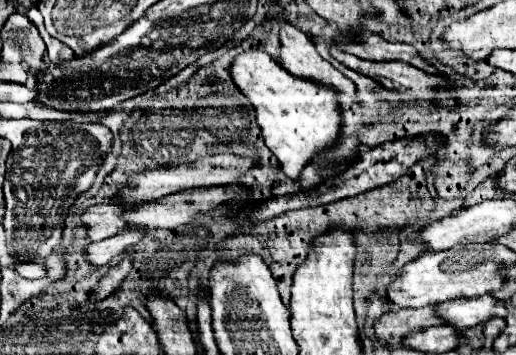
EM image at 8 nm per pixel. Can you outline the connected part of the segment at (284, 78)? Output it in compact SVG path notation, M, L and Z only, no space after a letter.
M255 48L235 58L231 64L231 78L237 88L249 96L257 110L257 122L263 130L261 136L289 178L297 180L313 158L337 146L343 128L343 112L335 90L289 74L269 54Z

